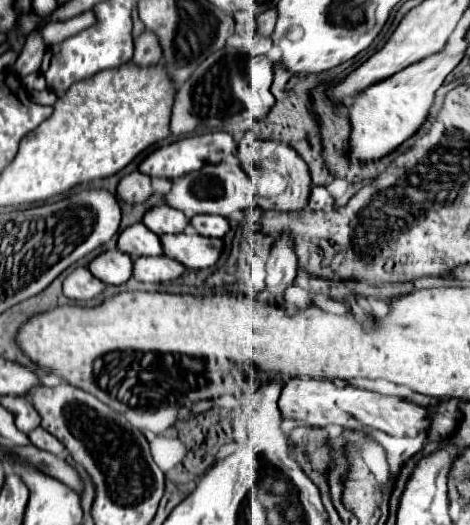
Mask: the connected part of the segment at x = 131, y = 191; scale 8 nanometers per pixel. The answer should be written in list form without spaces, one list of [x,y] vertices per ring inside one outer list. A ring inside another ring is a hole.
[[[132,172],[128,176],[124,176],[118,184],[118,196],[126,202],[126,204],[142,204],[152,196],[154,188],[152,188],[152,180],[150,176],[142,174],[142,172]]]

